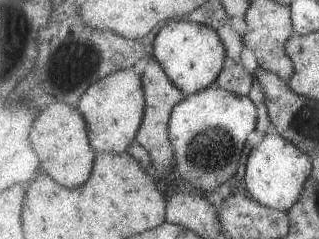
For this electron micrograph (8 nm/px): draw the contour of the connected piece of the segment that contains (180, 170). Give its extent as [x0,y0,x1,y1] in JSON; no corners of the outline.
[170,85,258,197]

